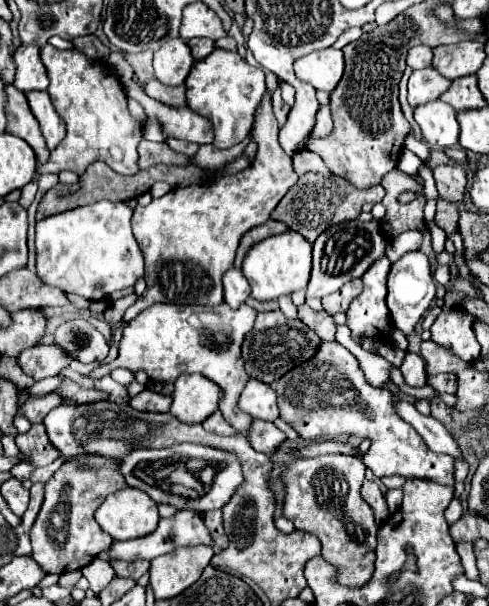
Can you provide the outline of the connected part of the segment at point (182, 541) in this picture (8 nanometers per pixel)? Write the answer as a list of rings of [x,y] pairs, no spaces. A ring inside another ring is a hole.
[[[176,511],[174,517],[160,519],[158,529],[154,533],[148,533],[146,537],[140,537],[140,539],[116,541],[116,543],[112,543],[112,547],[108,551],[104,551],[98,557],[104,559],[104,561],[110,561],[112,557],[114,559],[124,559],[124,561],[136,561],[136,559],[148,559],[150,561],[150,559],[154,559],[158,555],[174,551],[176,547],[196,547],[196,545],[210,545],[210,547],[214,545],[212,535],[210,535],[208,527],[202,521],[202,515],[194,513],[194,511]]]

